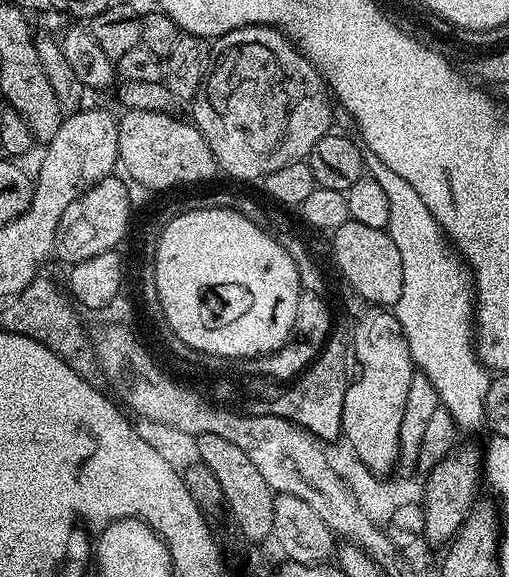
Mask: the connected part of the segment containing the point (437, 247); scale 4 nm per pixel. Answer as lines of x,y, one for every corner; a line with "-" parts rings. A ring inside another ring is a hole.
374,158
368,160
367,171
383,185
383,193
387,193
391,205
387,230
391,241
399,248
399,257
403,257
403,293
395,305
395,314
409,346
413,366
435,385
440,406
449,410
458,428
462,432
477,431
481,423
483,427
486,422
485,398
491,375
481,366
471,342
470,320
469,323
465,320
465,314
471,311
470,296
468,299
461,295
461,282
467,279
466,268
452,250
445,251
445,232
435,217
431,217
427,205
423,205
423,197
419,197
399,173
391,173
383,161

